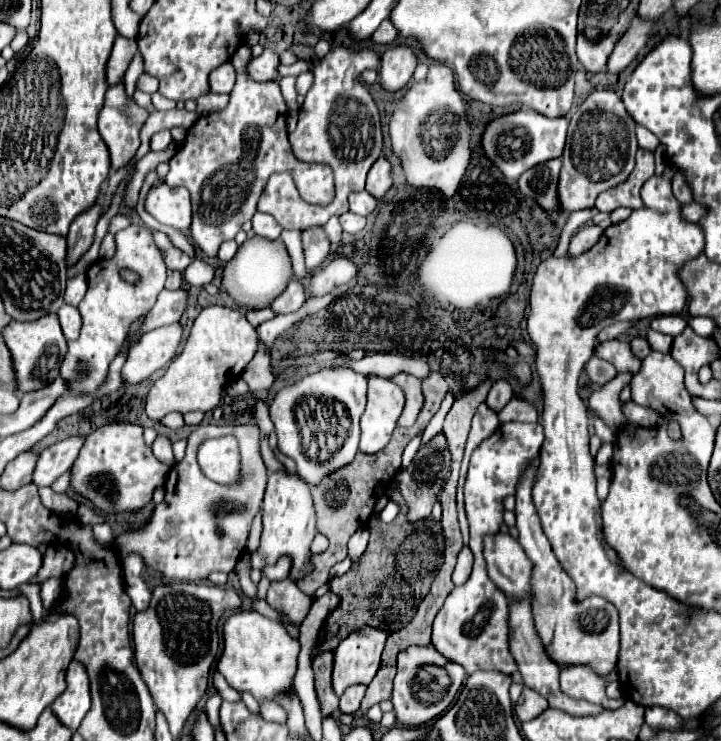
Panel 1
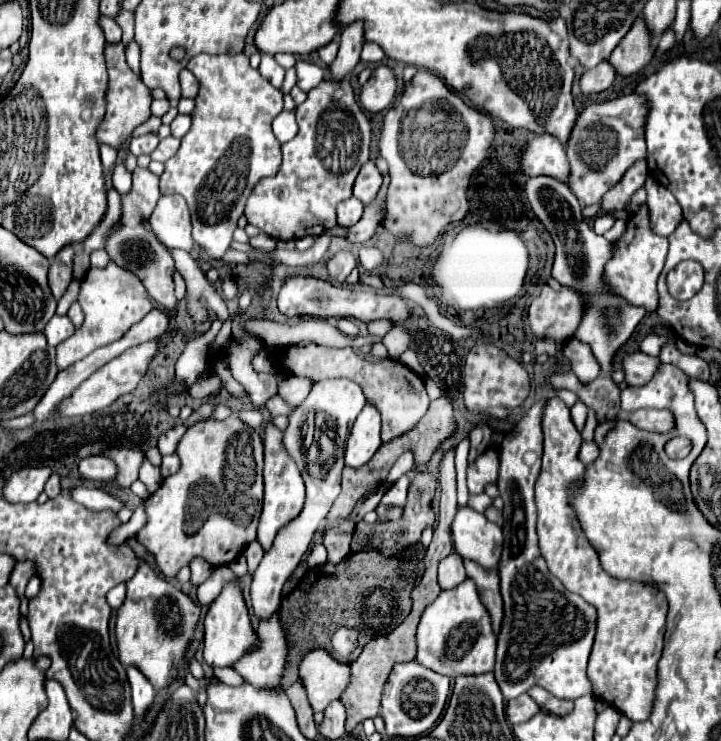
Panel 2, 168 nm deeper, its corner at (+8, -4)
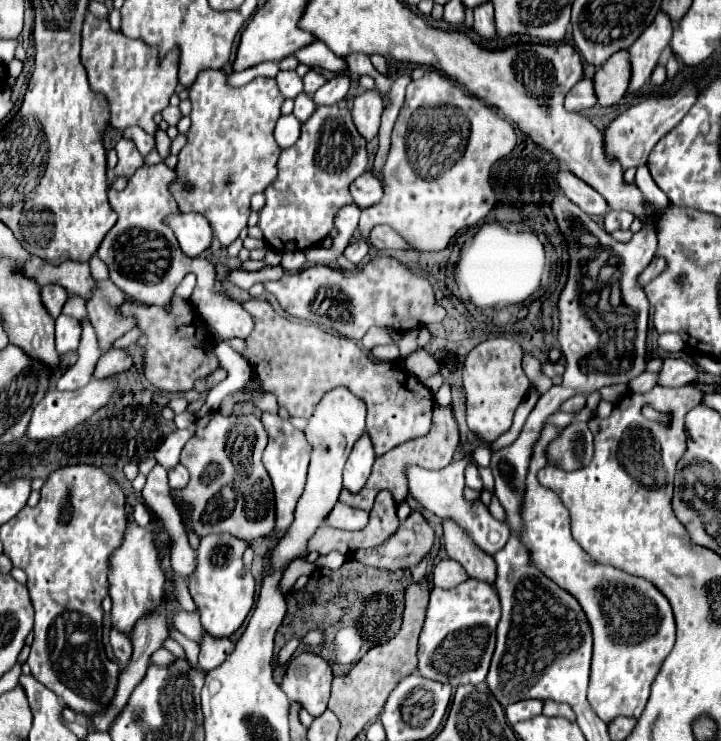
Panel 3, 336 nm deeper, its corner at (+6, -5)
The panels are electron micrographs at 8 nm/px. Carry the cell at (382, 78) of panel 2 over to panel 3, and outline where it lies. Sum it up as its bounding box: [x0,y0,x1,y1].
[352,91,384,141]

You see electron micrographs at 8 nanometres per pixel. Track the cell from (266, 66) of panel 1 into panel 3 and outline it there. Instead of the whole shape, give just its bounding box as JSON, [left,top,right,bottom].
[276,71,304,99]

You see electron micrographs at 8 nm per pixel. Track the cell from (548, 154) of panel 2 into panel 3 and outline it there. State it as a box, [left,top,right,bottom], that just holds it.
[558,169,610,215]

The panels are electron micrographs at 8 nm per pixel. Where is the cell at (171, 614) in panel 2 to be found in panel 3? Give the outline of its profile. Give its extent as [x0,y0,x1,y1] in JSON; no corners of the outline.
[108,515,164,633]

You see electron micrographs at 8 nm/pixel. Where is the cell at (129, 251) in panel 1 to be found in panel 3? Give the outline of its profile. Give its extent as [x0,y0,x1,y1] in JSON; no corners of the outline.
[86,279,136,351]

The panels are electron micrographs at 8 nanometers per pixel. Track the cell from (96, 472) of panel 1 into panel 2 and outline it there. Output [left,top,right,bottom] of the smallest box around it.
[102,448,144,488]

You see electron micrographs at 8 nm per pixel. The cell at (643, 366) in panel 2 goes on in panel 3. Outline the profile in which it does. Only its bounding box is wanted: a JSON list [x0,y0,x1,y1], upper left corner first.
[658,359,700,387]

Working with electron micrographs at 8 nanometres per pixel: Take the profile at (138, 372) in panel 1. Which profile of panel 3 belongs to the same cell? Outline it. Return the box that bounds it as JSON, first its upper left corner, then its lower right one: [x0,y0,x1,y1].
[26,377,116,441]

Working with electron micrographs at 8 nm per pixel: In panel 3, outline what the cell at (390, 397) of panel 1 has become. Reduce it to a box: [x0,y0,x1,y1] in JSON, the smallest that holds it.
[342,433,376,493]

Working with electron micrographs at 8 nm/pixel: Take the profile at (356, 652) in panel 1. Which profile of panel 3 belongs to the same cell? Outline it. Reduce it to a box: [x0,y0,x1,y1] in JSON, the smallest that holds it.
[280,653,332,717]

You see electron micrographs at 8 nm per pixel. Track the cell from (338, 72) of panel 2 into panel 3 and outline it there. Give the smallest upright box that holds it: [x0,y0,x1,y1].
[312,75,350,105]

